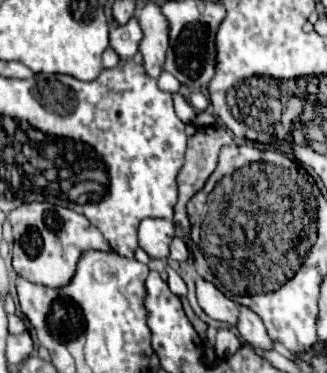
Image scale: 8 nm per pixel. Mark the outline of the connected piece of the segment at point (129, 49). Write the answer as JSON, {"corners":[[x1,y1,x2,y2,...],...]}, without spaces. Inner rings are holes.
{"corners":[[131,18,125,26,117,26,111,30,111,48,121,56,121,58,133,58,139,50,141,42,141,28,137,18]]}

